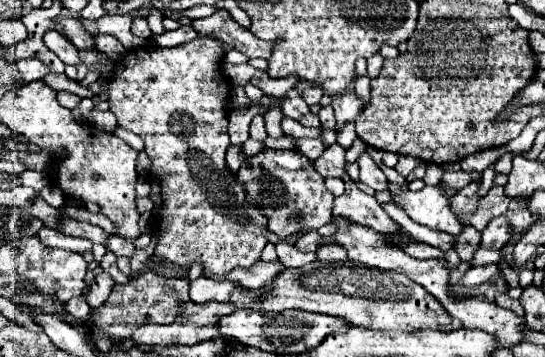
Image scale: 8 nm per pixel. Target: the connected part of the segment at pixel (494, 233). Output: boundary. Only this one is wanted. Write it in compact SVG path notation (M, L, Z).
M499 215L489 221L489 225L481 233L481 247L495 249L495 245L509 245L513 235L513 227L505 215Z

